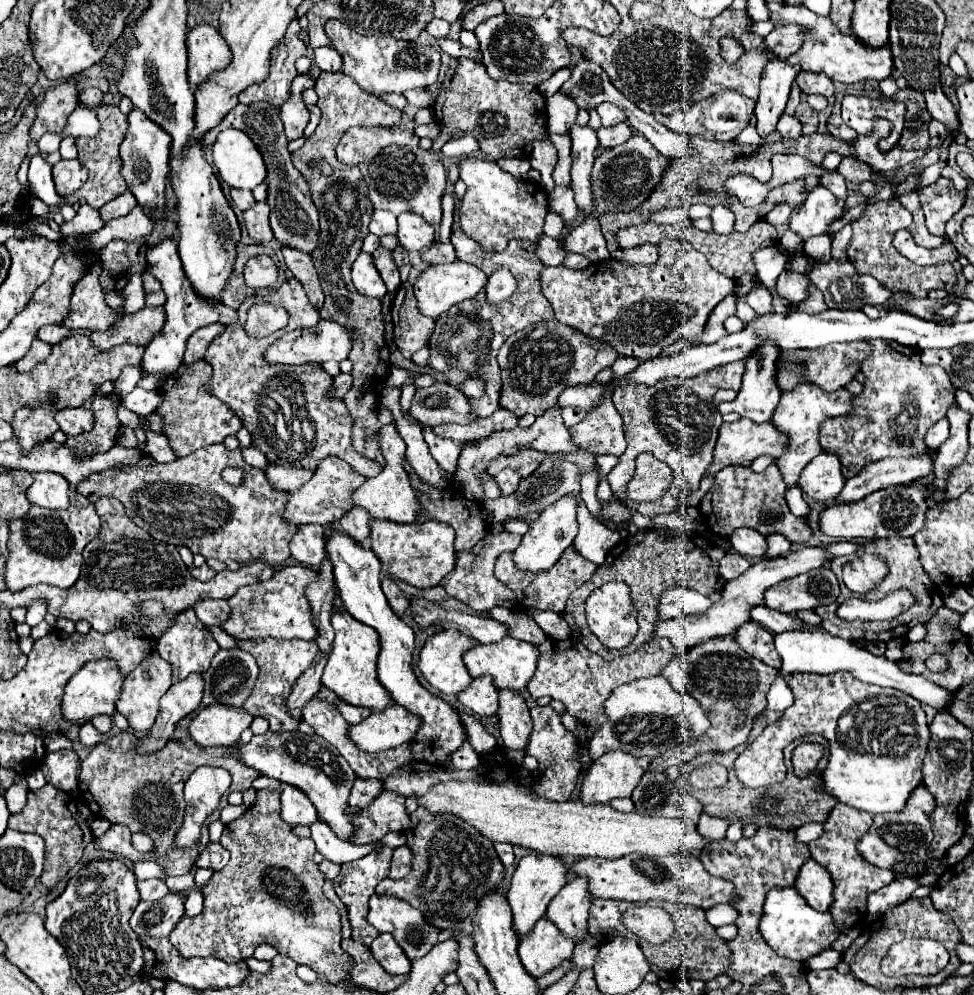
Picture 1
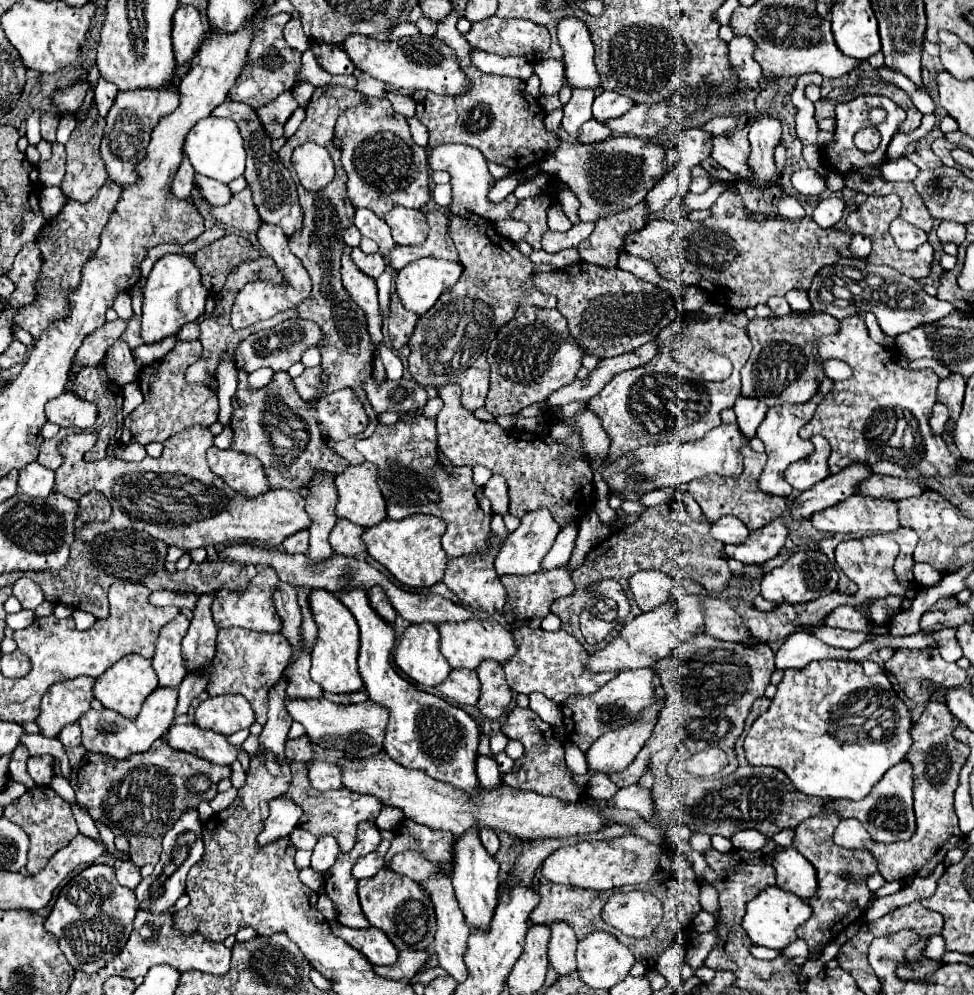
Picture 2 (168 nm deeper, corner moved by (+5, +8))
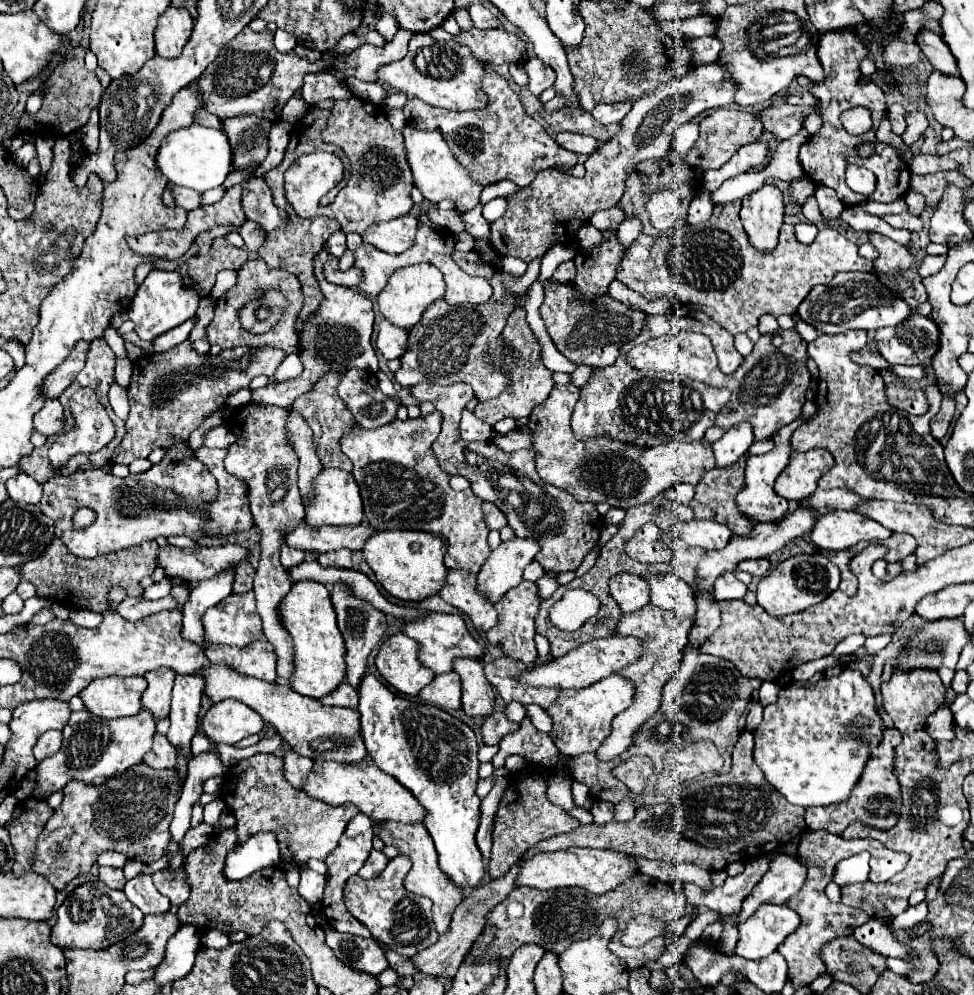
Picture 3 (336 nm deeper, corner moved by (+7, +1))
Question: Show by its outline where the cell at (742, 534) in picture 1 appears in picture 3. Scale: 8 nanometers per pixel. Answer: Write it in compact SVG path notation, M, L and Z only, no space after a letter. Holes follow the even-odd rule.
M689 521L689 523L679 523L671 529L671 535L673 537L679 537L683 539L685 543L689 545L697 545L701 549L721 549L725 547L731 537L733 537L733 531L729 527L725 527L723 523L717 523L717 521Z

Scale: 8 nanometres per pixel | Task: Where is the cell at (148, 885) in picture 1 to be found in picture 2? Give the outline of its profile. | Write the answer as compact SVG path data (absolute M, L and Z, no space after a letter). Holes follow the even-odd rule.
M117 860L115 862L115 878L121 886L127 886L131 890L137 888L137 884L141 882L141 876L139 876L139 866L135 866L131 860L125 862L125 860Z

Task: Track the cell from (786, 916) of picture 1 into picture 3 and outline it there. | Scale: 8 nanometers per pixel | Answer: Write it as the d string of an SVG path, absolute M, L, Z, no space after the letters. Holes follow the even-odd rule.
M763 903L753 917L739 923L739 943L735 953L745 959L763 959L771 955L799 925L801 917L791 907Z

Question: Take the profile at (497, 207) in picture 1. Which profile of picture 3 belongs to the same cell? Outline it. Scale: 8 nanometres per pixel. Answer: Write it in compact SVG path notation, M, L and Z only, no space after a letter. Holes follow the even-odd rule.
M407 125L403 129L403 135L405 135L405 147L407 147L415 187L419 187L423 191L425 199L429 199L431 203L451 199L459 213L471 211L479 203L483 185L477 183L471 177L471 173L457 161L453 151L447 147L445 139L437 131L419 131L413 125Z

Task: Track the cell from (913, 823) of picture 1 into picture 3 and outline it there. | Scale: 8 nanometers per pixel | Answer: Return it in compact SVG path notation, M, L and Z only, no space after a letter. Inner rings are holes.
M887 729L877 749L873 749L873 755L865 767L865 775L861 775L861 783L857 783L849 801L839 805L829 805L829 807L807 807L807 813L805 813L807 827L825 829L837 835L841 835L847 829L847 825L851 825L853 821L861 821L867 827L875 827L879 831L893 829L893 825L899 823L901 805L903 805L901 785L895 775L895 745L899 743L901 743L901 733L897 729Z

